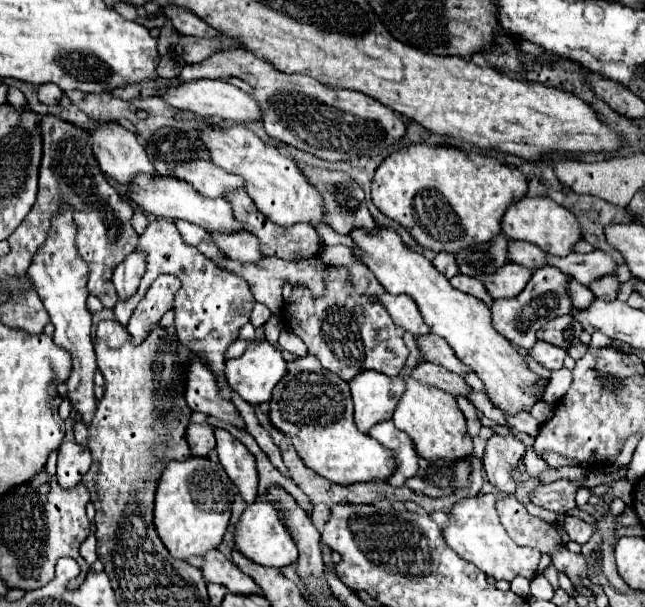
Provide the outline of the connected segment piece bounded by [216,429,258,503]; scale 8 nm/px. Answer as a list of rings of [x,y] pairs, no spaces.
[[[216,429],[216,441],[218,457],[224,471],[240,489],[244,501],[254,503],[258,499],[258,471],[254,455],[224,429]]]

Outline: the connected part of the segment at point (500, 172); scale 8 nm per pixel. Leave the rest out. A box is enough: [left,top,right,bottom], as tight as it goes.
[372,143,526,253]

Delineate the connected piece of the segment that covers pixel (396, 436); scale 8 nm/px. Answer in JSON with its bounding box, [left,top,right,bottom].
[368,421,418,487]

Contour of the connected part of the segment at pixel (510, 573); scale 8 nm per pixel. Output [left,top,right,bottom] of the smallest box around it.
[442,495,540,581]

